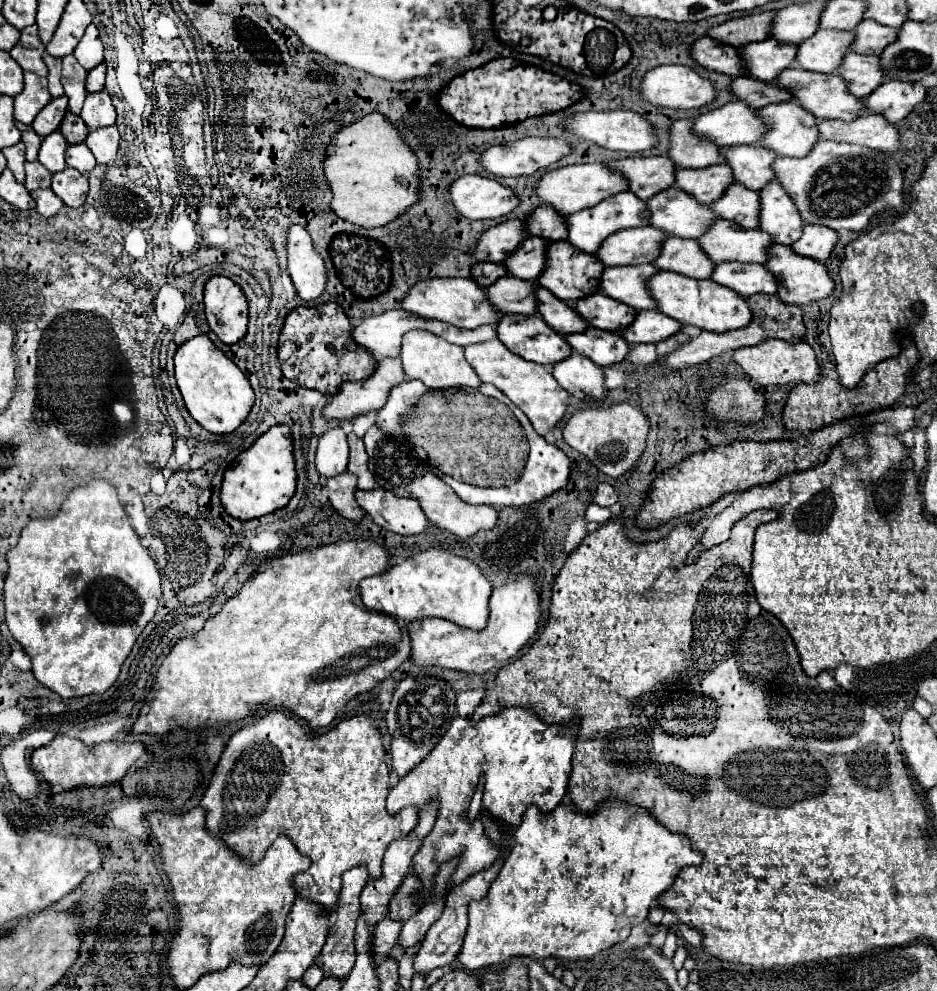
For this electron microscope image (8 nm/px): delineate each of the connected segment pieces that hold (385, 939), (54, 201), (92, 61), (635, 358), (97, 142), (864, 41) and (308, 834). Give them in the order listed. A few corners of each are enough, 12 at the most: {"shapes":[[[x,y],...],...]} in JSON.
{"shapes":[[[383,918],[375,928],[375,968],[383,956],[401,960],[401,922]],[[51,188],[31,192],[37,212],[45,218],[65,206]],[[93,24],[73,54],[85,70],[103,62],[103,44]],[[653,344],[631,346],[627,358],[643,368],[659,360]],[[115,126],[91,130],[85,144],[99,164],[111,164],[119,148]],[[875,20],[857,26],[853,52],[879,56],[897,28]],[[269,712],[227,742],[205,828],[249,864],[277,836],[329,914],[419,820],[387,814],[367,714],[313,736]]]}

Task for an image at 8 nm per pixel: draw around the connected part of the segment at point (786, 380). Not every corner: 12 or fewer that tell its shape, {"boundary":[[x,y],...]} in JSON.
{"boundary":[[765,340],[735,350],[761,386],[817,382],[807,342]]}

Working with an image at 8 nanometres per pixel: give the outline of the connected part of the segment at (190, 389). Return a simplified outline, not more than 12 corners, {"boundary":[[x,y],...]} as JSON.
{"boundary":[[205,334],[177,348],[189,414],[213,434],[239,428],[247,376]]}

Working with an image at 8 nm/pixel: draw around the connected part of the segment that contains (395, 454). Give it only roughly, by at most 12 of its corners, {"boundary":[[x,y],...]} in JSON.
{"boundary":[[371,426],[363,436],[377,486],[419,500],[429,522],[469,538],[497,524],[463,502],[425,456]]}

